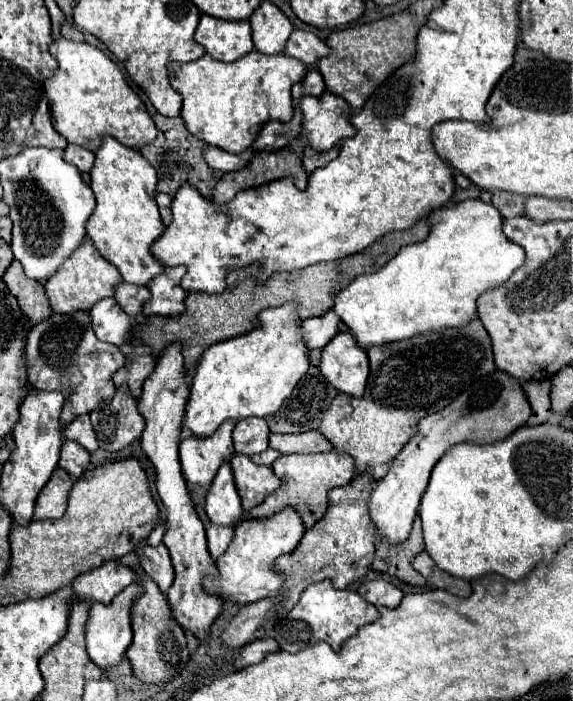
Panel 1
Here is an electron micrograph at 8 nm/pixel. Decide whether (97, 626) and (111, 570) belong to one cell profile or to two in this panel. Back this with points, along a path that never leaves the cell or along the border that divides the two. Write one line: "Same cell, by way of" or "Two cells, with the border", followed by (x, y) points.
Two cells, with the border (90, 603), (100, 601), (101, 604), (111, 604), (118, 593), (127, 589), (128, 585), (137, 580)

